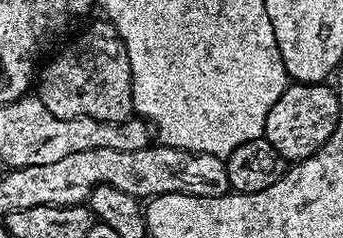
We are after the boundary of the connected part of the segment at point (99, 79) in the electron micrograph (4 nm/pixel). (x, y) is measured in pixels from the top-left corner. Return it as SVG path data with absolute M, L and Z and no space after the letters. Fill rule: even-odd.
M107 21L90 24L69 47L62 48L45 67L43 64L39 68L34 91L54 117L94 117L107 123L133 118L130 57L116 26Z

